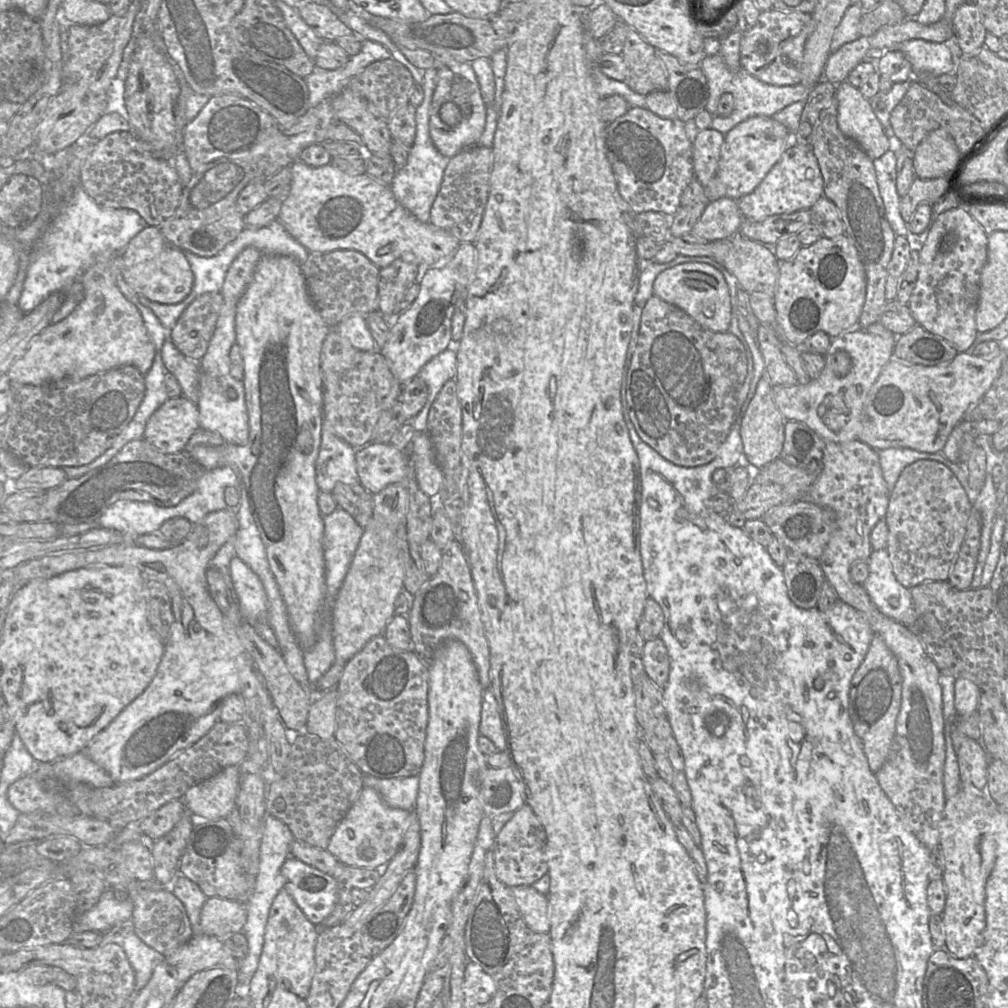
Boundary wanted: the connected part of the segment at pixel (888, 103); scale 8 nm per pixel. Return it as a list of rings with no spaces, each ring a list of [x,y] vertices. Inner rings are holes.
[[[912,79],[901,83],[894,83],[888,92],[879,91],[873,98],[868,99],[888,138],[894,136],[893,128],[890,123],[891,112],[902,100],[911,82]]]

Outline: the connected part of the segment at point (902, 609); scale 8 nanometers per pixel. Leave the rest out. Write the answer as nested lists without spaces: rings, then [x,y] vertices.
[[[873,550],[868,558],[868,568],[869,573],[862,586],[872,603],[883,615],[902,624],[908,630],[914,631],[915,611],[911,591],[897,581],[887,550]]]

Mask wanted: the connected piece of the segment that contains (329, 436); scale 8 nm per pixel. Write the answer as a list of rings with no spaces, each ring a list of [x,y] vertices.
[[[324,418],[315,470],[316,483],[326,493],[331,493],[338,482],[359,483],[355,448],[343,441]]]

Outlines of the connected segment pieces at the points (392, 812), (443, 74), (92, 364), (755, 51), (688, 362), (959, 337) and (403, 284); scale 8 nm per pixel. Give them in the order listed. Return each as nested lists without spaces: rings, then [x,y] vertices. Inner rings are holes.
[[[363,787],[336,826],[326,850],[342,865],[381,870],[400,847],[412,813],[388,806],[373,788]]]
[[[450,55],[434,57],[436,62],[433,67],[438,69],[438,81],[430,107],[429,133],[437,150],[451,158],[462,150],[479,144],[485,128],[487,104],[483,101],[471,63],[458,61]]]
[[[97,262],[80,276],[84,297],[65,319],[51,323],[30,343],[25,353],[9,368],[7,375],[13,384],[42,385],[60,379],[80,380],[101,374],[113,368],[132,365],[143,375],[151,368],[155,357],[155,347],[144,325],[139,310],[128,301],[111,279],[108,263]]]
[[[776,9],[761,12],[756,24],[742,35],[740,44],[742,68],[766,84],[775,86],[799,84],[802,80],[804,48],[812,31],[812,14],[783,12]]]
[[[653,295],[646,302],[641,315],[639,329],[634,329],[630,338],[623,370],[621,402],[624,417],[628,415],[639,437],[666,460],[683,467],[696,467],[711,462],[726,440],[738,412],[738,394],[747,373],[747,361],[739,339],[729,331],[714,332],[702,326],[679,307]]]
[[[956,207],[933,220],[919,251],[918,277],[907,305],[918,325],[946,339],[958,353],[968,352],[978,334],[975,314],[987,242],[988,235],[971,214]]]
[[[402,258],[394,260],[378,274],[378,305],[377,312],[383,316],[391,316],[396,304],[407,288],[416,282],[419,266]]]

